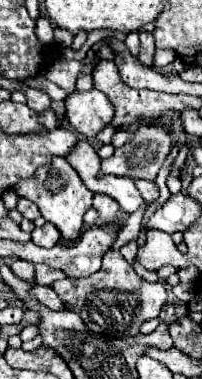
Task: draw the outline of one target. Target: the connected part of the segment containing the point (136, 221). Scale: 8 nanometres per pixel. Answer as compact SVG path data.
M150 203L139 208L136 212L129 215L126 225L120 230L116 242L110 247L110 250L119 250L130 241L137 241L141 229L143 215Z

